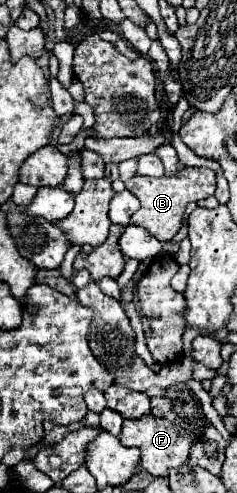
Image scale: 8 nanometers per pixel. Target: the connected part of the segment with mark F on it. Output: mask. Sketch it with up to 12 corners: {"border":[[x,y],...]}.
{"border":[[199,399],[155,419],[123,419],[119,439],[165,477],[187,463],[205,427]]}

